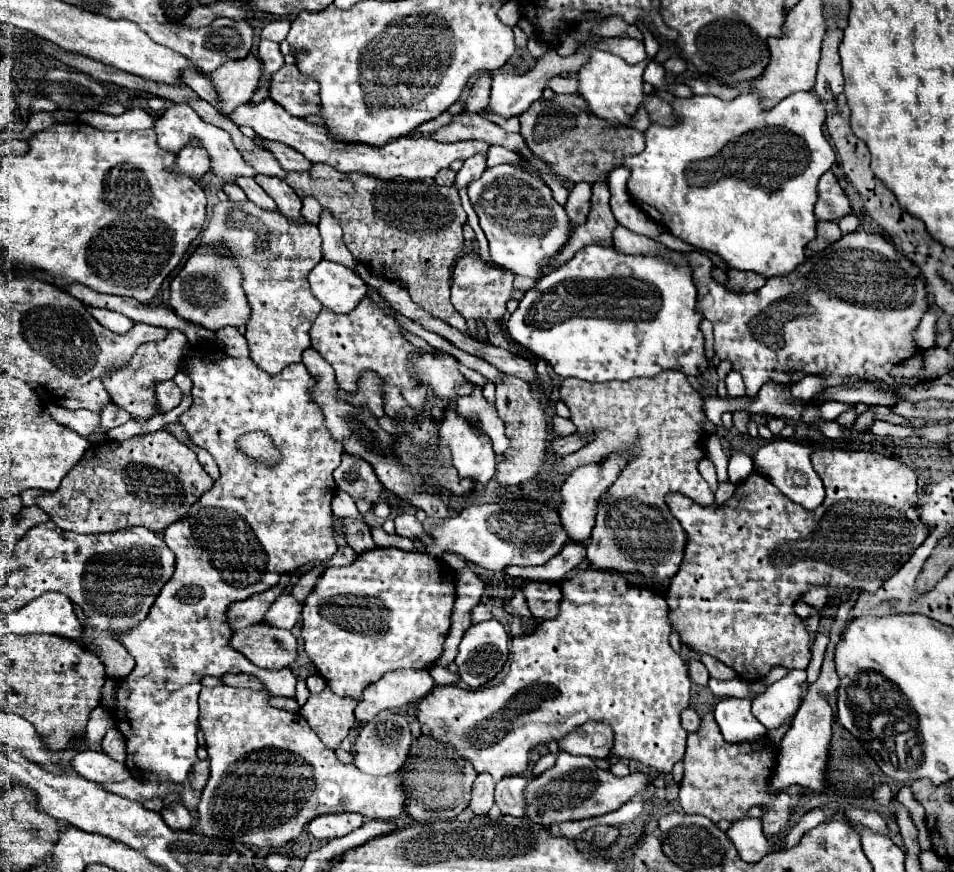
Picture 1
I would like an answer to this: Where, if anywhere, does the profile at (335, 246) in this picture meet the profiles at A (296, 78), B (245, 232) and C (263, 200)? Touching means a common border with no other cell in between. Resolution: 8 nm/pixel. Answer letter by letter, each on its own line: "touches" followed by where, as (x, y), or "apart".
A: apart
B: touches (320, 241)
C: apart

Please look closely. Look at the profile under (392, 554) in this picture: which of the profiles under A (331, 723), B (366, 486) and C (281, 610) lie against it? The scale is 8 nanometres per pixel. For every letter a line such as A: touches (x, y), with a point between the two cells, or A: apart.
A: touches (339, 695)
B: apart
C: touches (301, 610)

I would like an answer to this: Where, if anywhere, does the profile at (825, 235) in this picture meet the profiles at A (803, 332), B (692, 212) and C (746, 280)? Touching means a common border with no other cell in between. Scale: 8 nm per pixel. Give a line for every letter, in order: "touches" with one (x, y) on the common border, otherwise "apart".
A: touches (827, 247)
B: touches (814, 238)
C: apart

